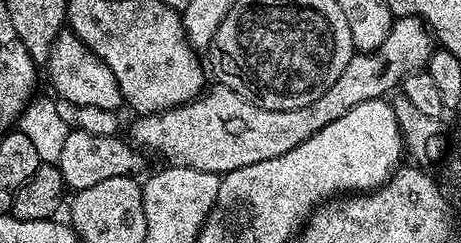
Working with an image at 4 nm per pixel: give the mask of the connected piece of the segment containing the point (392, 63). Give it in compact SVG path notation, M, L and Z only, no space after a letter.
M400 16L390 27L388 38L375 52L355 51L340 78L336 78L316 102L308 102L308 106L296 110L268 110L245 100L229 86L211 87L198 99L169 108L167 112L139 115L130 128L129 139L147 153L162 152L165 163L175 168L219 174L240 170L240 166L252 166L261 160L280 158L280 154L288 154L288 150L296 150L300 142L312 138L312 134L328 126L328 122L344 118L344 114L360 102L383 99L390 94L386 92L399 87L404 77L423 71L435 50L435 37L419 16Z

